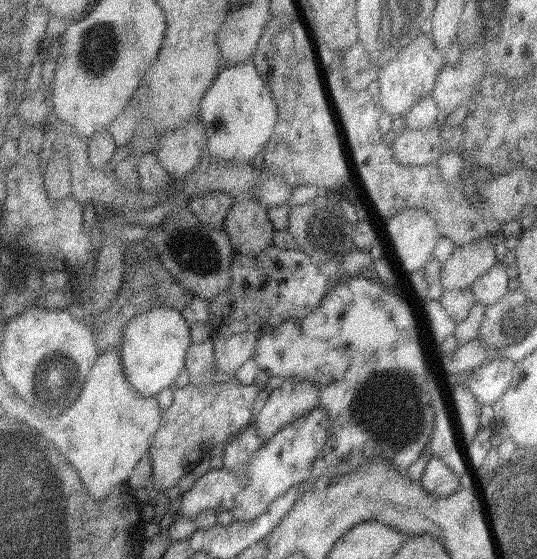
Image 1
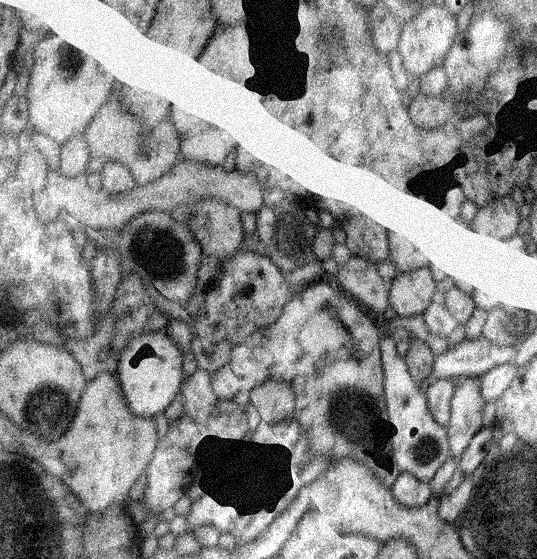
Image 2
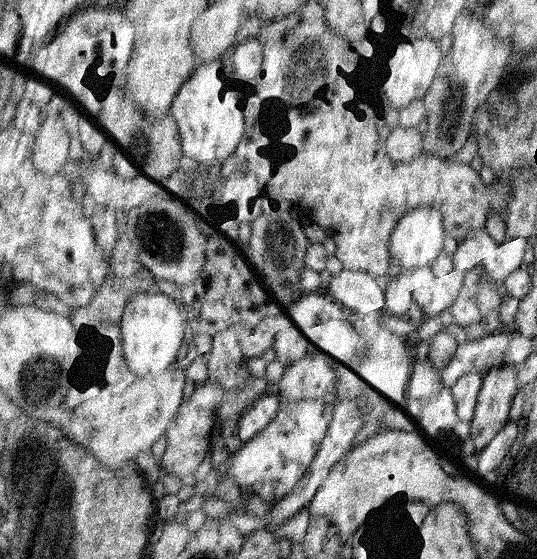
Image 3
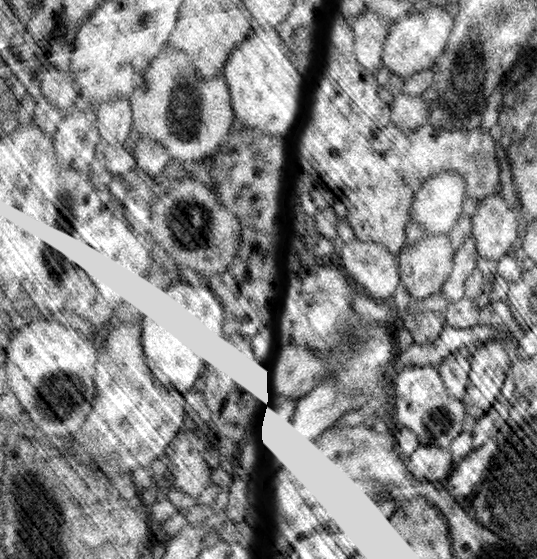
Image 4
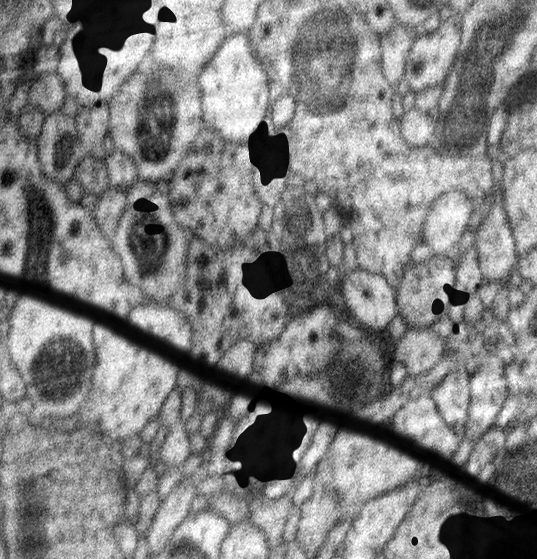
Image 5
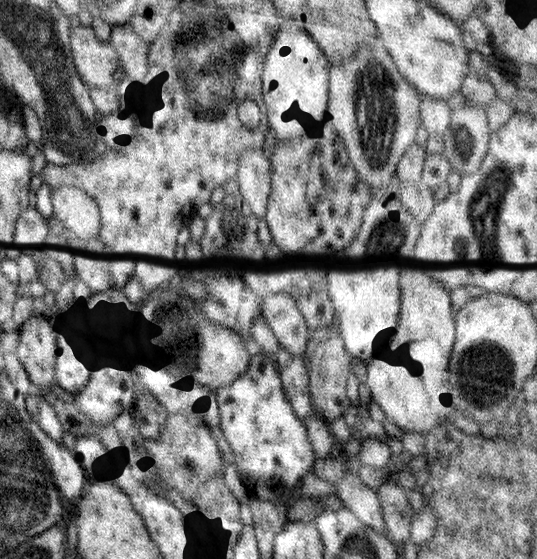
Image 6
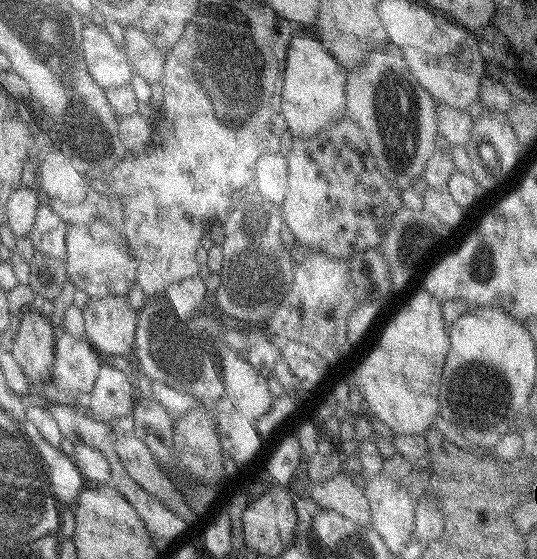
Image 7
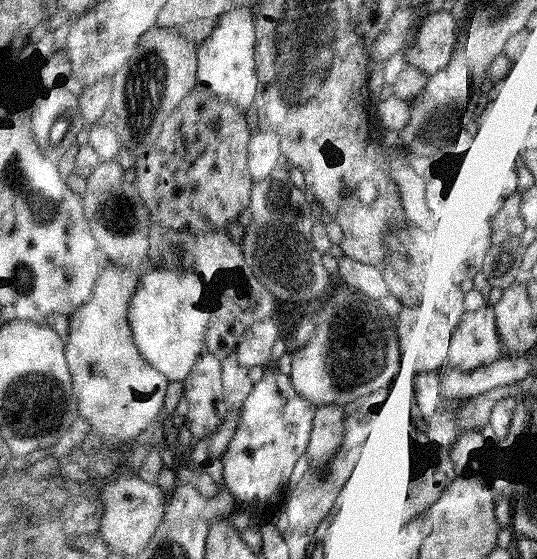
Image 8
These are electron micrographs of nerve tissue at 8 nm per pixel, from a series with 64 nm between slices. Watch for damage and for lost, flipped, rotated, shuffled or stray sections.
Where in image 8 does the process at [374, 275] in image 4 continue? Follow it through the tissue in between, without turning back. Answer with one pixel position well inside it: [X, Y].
[370, 281]

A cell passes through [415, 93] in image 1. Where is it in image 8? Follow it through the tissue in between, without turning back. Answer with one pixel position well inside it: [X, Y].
[436, 40]

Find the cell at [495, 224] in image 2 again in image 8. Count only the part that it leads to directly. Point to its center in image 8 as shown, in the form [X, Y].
[536, 207]

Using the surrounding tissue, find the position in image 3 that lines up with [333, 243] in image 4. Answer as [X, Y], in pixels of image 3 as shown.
[322, 274]

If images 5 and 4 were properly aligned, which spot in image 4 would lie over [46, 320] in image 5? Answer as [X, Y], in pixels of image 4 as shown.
[44, 355]

